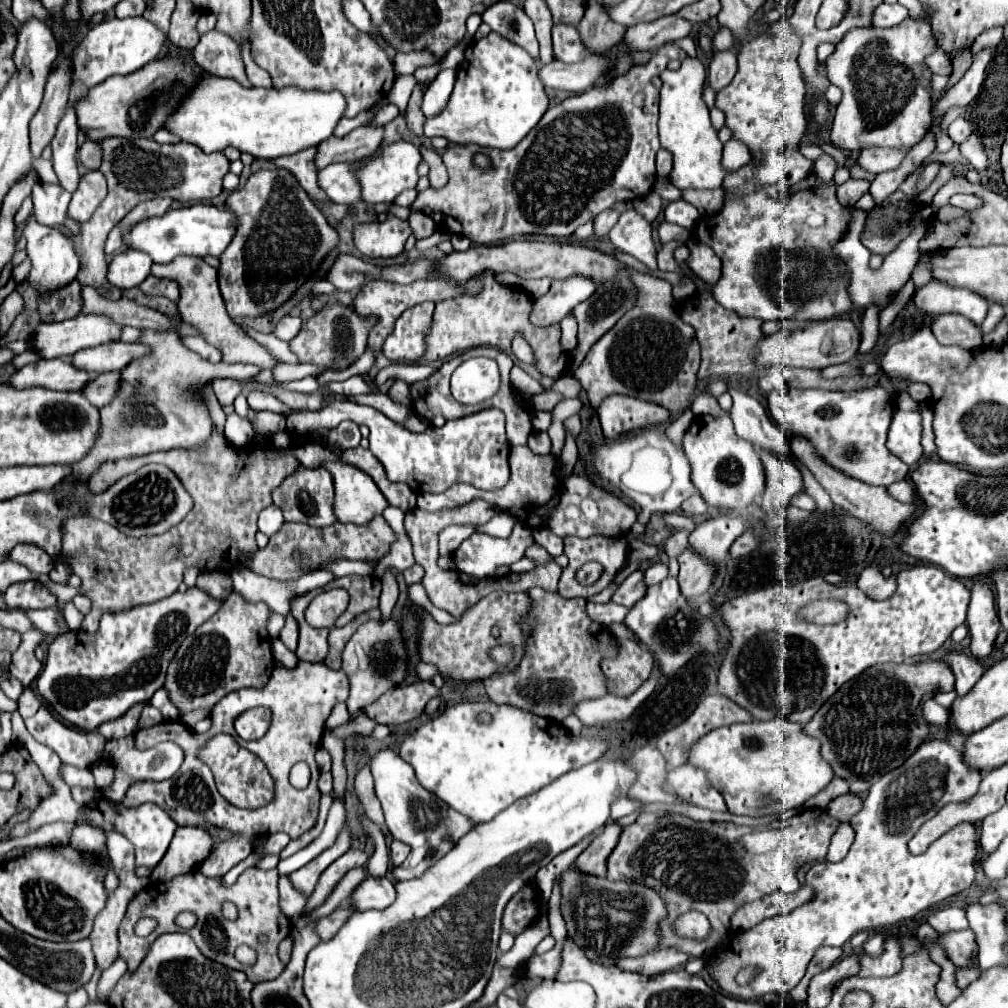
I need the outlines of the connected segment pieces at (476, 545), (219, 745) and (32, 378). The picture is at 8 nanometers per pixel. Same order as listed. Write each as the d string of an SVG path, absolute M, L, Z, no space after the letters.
M517 521L509 539L495 539L491 535L473 533L459 545L459 549L453 553L453 559L459 571L485 579L493 577L497 567L519 561L531 543L531 529Z
M219 733L219 735L211 737L199 749L197 757L211 767L219 793L231 805L235 805L239 809L259 809L275 799L275 783L273 783L267 767L263 765L263 761L255 753L239 747L239 743L231 735Z
M41 359L37 363L21 367L11 375L9 383L13 387L47 387L53 391L83 391L93 379L91 373L77 369L69 359Z

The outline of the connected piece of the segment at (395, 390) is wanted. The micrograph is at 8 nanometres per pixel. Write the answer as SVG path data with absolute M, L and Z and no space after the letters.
M395 381L389 389L389 397L395 399L397 403L405 405L405 407L411 407L413 405L413 399L411 399L411 391L409 391L409 385L403 383L403 381Z

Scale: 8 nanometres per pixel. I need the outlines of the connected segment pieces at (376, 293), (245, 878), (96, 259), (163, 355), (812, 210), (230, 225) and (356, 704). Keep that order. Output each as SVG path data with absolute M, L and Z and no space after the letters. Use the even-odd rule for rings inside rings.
M483 277L479 279L471 279L467 281L465 285L451 285L451 283L445 283L445 281L415 281L415 283L409 283L409 285L397 285L397 283L367 283L367 287L363 287L359 291L359 295L355 297L353 305L355 305L355 311L359 317L377 317L377 325L369 331L369 347L373 351L379 351L379 347L383 345L383 339L391 333L391 327L395 325L395 319L407 309L407 307L413 307L417 303L423 303L423 301L443 301L443 299L457 299L461 295L477 295L481 293L483 289L483 283L481 283Z
M251 867L251 869L245 869L239 875L237 883L231 885L231 887L221 887L219 879L207 879L199 871L179 875L179 879L171 879L171 883L165 883L161 887L159 885L155 887L155 881L153 881L139 895L135 895L135 899L127 907L125 919L119 927L119 957L123 957L127 961L129 971L135 971L135 967L143 961L143 957L149 951L155 937L159 937L163 933L177 931L177 923L175 923L177 915L189 911L197 917L197 923L187 933L193 937L195 945L199 947L199 951L203 951L203 955L207 955L209 959L213 959L217 963L223 963L231 969L243 971L249 977L251 983L261 983L261 981L275 979L285 969L285 963L281 963L279 957L277 957L277 945L281 943L281 939L285 939L291 933L291 921L285 917L285 913L279 907L277 879L279 879L277 869L263 871L259 867ZM225 901L231 901L231 903L237 905L237 911L239 911L237 919L231 921L231 919L223 917L221 905ZM143 917L153 917L157 921L157 927L151 935L137 937L135 935L135 923ZM261 933L265 933L269 937L267 945L261 945L257 941L257 935L261 935ZM239 945L249 945L251 949L257 951L255 965L247 967L247 965L243 965L235 959L233 953Z
M111 137L97 141L101 147L101 167L99 171L105 175L109 193L95 211L95 215L81 225L81 233L73 235L67 227L59 225L57 229L69 237L75 245L75 251L81 259L81 271L77 275L77 281L85 287L103 287L107 289L107 297L111 301L121 299L121 289L111 285L107 281L107 261L105 261L105 241L109 231L119 223L131 209L135 209L139 203L155 199L155 197L171 197L175 201L187 203L187 201L203 201L213 199L221 193L221 181L225 173L229 171L229 161L223 153L203 153L197 145L179 141L175 145L161 145L153 139L125 139L125 137Z
M145 329L139 341L151 347L151 355L147 359L137 359L121 371L123 393L117 395L115 403L101 409L103 439L99 439L99 447L95 447L95 451L91 451L83 463L71 465L73 473L79 471L79 475L87 475L89 479L91 471L95 471L103 459L205 447L213 431L213 421L205 409L204 401L197 397L197 391L209 379L231 377L243 381L261 371L261 367L245 363L209 363L195 351L189 351L173 331Z
M813 175L795 187L763 187L759 195L751 195L751 199L743 199L743 203L727 203L725 199L723 211L709 219L711 249L723 261L723 275L713 287L717 303L743 317L759 317L763 321L779 319L783 323L819 321L847 313L851 301L845 291L845 267L831 251L831 245L847 231L847 227L849 217L837 203L835 187L825 187Z
M199 203L199 205L167 211L163 217L147 219L145 223L137 223L135 227L131 227L131 231L127 231L127 245L149 253L155 263L169 263L179 255L219 257L235 237L237 227L239 227L239 219L227 207L219 209L215 205Z
M367 621L349 639L343 655L341 669L347 673L351 683L351 693L347 699L347 709L357 715L359 709L377 701L385 691L401 685L407 677L407 647L401 637L401 623L391 621Z

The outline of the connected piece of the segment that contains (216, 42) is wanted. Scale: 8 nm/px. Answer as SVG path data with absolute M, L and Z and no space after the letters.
M217 29L207 31L193 49L193 57L201 67L205 67L205 71L213 75L237 79L241 85L251 87L251 83L245 77L239 47L229 35Z

